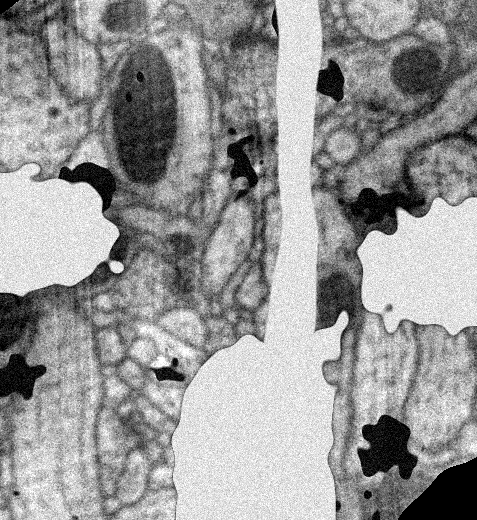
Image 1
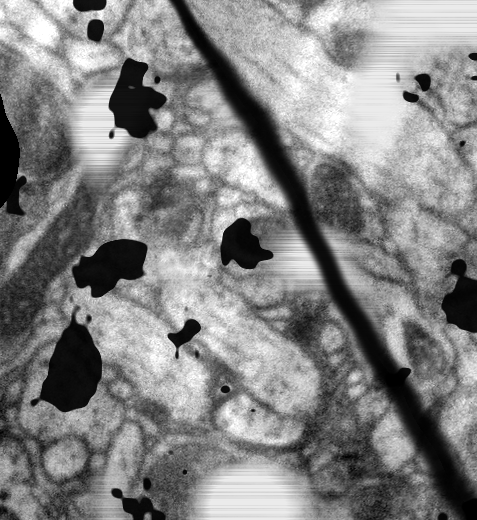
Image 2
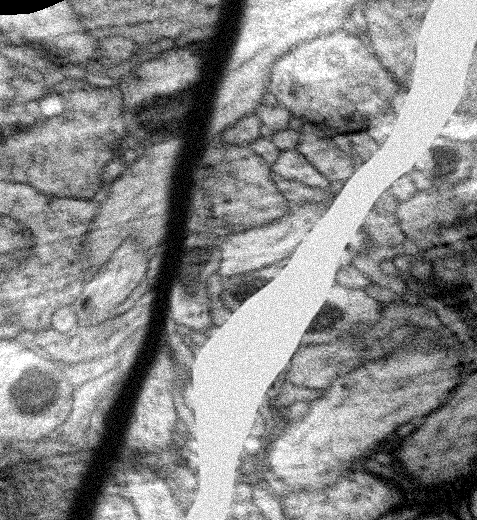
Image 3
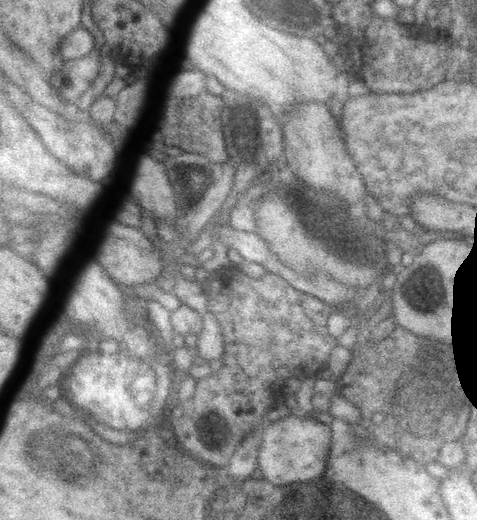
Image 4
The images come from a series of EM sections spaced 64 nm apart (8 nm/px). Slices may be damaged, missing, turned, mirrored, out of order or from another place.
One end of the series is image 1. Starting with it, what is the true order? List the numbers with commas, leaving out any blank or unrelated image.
1, 4, 3, 2

